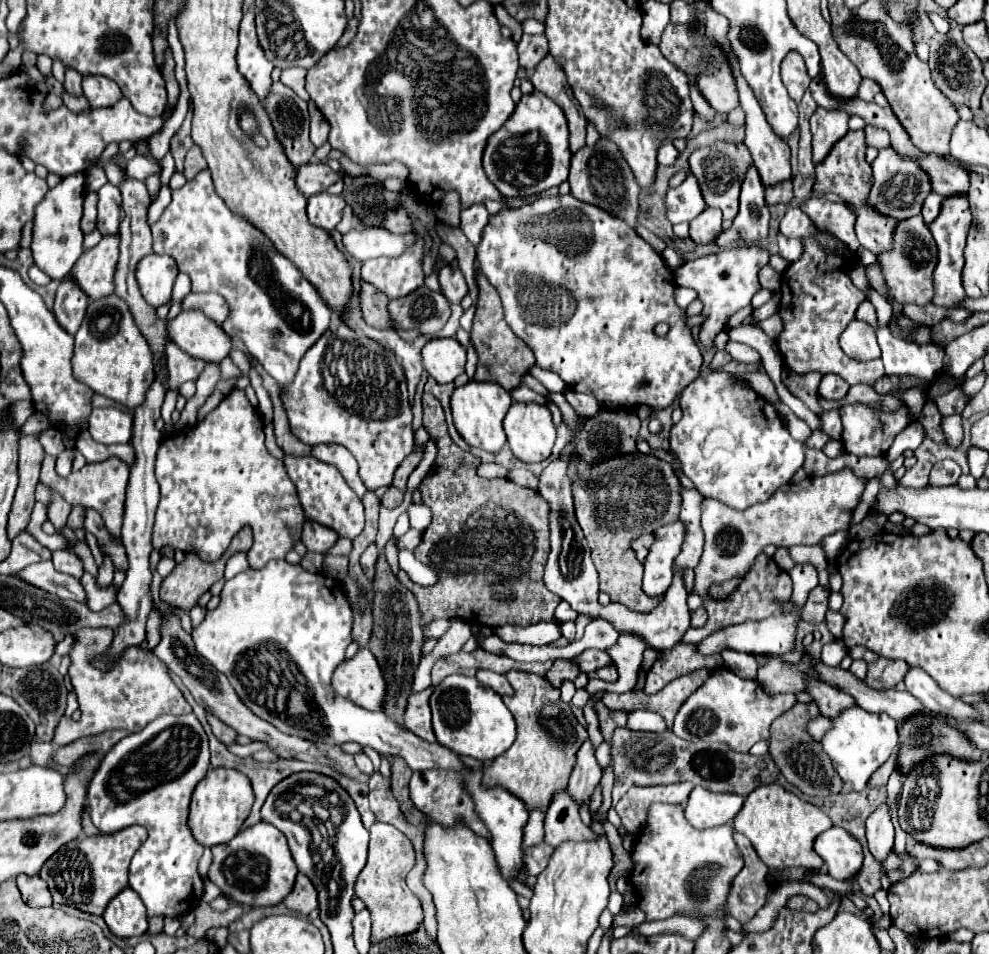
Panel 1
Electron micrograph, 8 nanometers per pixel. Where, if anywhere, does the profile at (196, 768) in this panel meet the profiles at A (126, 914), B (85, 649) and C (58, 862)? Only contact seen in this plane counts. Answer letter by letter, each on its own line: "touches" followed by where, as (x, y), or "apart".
A: touches (141, 900)
B: touches (157, 718)
C: touches (136, 850)

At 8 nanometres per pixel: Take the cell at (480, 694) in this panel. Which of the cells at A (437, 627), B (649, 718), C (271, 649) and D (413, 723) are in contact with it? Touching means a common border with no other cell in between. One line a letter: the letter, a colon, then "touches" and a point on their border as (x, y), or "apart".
A: apart
B: apart
C: touches (447, 747)
D: touches (430, 714)

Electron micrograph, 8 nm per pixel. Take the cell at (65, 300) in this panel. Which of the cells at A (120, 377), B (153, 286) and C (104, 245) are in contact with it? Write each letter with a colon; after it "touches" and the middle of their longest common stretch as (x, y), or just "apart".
A: touches (82, 317)
B: apart
C: touches (79, 286)

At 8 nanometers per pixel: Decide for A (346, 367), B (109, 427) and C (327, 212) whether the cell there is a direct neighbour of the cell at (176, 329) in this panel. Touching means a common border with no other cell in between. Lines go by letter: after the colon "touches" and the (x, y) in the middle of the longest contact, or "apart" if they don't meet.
A: apart
B: apart
C: apart

